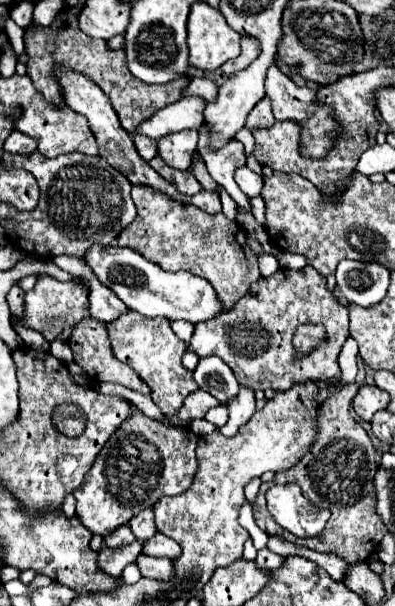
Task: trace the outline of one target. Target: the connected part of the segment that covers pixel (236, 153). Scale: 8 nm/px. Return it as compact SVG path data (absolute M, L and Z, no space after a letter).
M200 128L200 142L198 142L198 150L202 152L202 160L206 164L208 174L234 198L234 202L246 210L250 210L250 202L248 196L238 188L238 184L234 182L234 170L242 164L246 164L244 160L244 146L238 140L230 140L228 146L220 148L218 152L210 152L208 150L208 134L204 128Z

